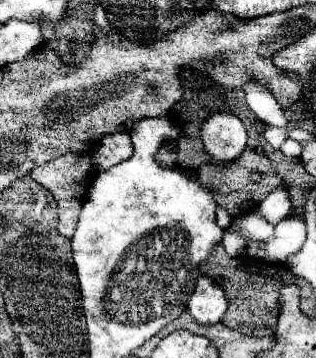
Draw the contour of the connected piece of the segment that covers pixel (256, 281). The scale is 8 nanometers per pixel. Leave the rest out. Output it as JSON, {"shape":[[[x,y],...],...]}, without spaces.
{"shape":[[[217,245],[209,257],[209,263],[201,267],[201,273],[215,279],[221,287],[225,287],[225,291],[229,291],[229,311],[223,319],[225,327],[255,337],[275,335],[279,317],[279,289],[297,279],[285,263],[265,263],[251,257],[229,257],[223,245]]]}

